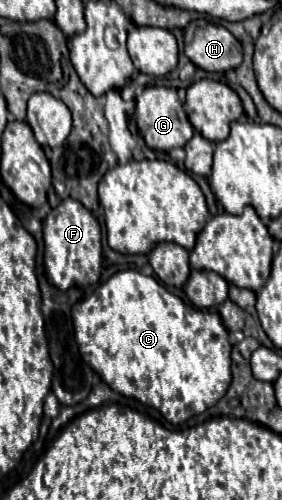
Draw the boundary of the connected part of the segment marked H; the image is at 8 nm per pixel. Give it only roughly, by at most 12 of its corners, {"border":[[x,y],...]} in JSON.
{"border":[[194,20],[184,54],[206,72],[242,64],[240,42],[224,28]]}

